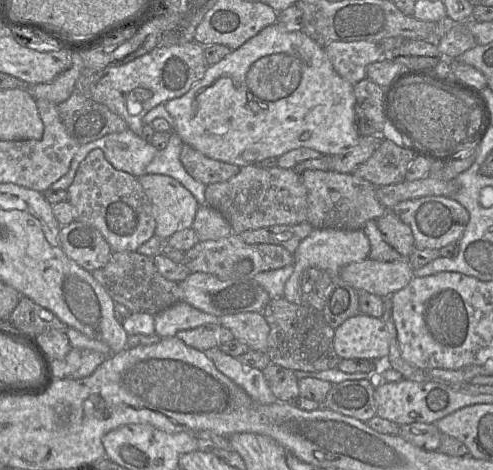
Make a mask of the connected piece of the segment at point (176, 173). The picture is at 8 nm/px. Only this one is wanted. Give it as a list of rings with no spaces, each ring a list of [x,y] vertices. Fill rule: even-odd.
[[[170,131],[170,138],[165,149],[158,151],[154,159],[144,170],[145,174],[162,174],[179,181],[196,198],[199,205],[205,204],[206,185],[191,177],[180,161],[183,141],[174,131]]]

